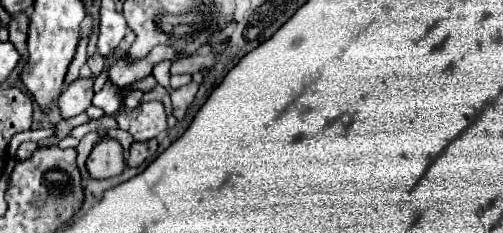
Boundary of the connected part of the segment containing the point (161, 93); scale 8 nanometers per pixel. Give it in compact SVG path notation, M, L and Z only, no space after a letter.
M158 84L156 88L152 88L152 90L144 92L142 102L146 102L146 100L158 100L158 102L162 102L162 104L164 104L164 108L166 108L166 114L168 116L172 114L173 108L172 104L170 104L170 92L168 92L166 88L162 88L160 84Z

